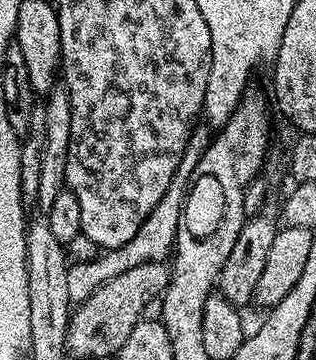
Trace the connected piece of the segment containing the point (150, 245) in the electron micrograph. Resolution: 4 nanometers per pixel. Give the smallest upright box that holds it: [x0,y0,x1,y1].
[67,123,212,305]

